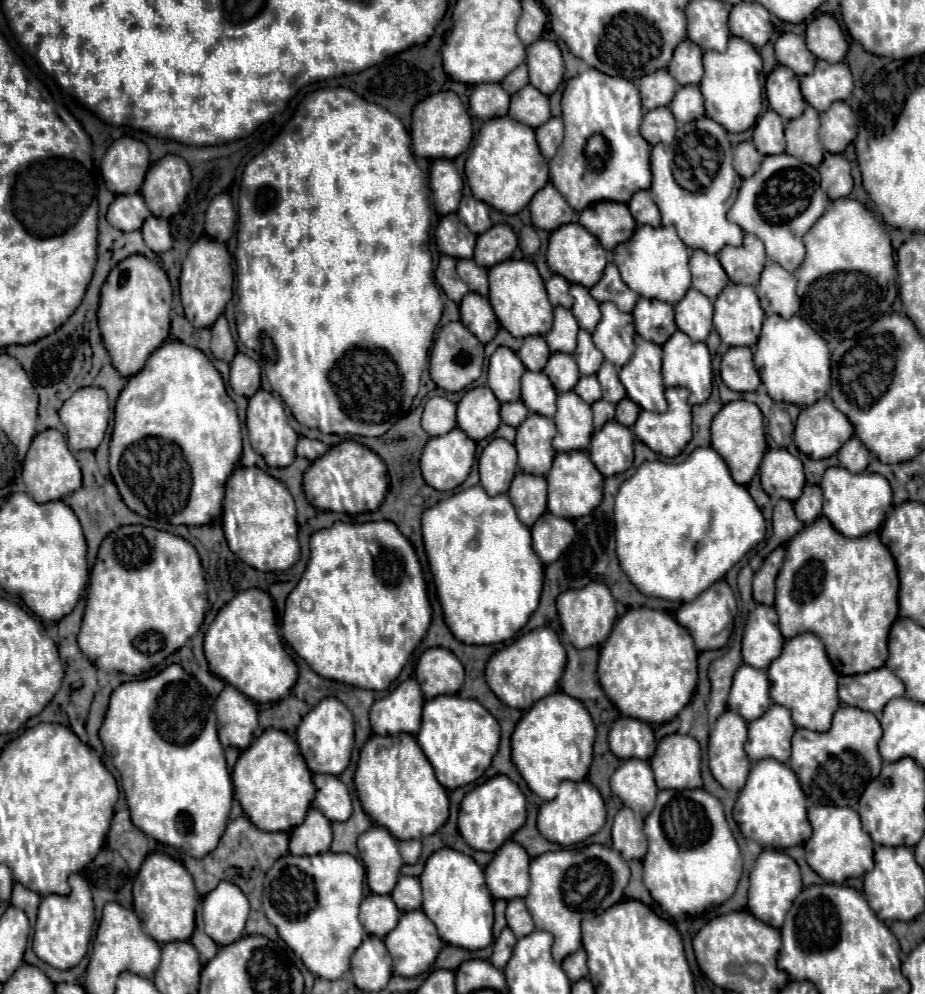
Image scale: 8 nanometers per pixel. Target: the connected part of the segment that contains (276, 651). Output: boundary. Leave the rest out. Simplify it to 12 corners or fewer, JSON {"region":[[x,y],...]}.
{"region":[[262,589],[240,591],[204,637],[212,673],[254,703],[298,679]]}

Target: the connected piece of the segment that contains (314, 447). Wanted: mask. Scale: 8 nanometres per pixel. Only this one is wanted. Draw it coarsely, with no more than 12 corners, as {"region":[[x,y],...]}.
{"region":[[298,439],[298,457],[314,461],[328,451],[320,441]]}

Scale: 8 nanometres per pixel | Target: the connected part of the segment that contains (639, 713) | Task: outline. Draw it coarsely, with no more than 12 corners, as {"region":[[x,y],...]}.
{"region":[[666,611],[624,613],[600,649],[626,717],[672,721],[698,651]]}

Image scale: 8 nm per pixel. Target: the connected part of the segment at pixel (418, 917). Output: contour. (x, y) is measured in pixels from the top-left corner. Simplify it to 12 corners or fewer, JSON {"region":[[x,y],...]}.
{"region":[[420,909],[386,935],[394,975],[428,971],[444,947]]}

